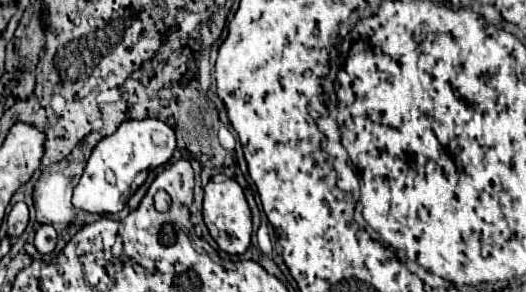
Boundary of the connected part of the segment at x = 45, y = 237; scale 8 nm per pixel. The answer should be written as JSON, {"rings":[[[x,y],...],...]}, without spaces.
{"rings":[[[45,224],[45,226],[39,226],[37,232],[35,232],[35,248],[41,252],[41,254],[49,254],[55,250],[55,244],[57,244],[57,232],[53,226]]]}

